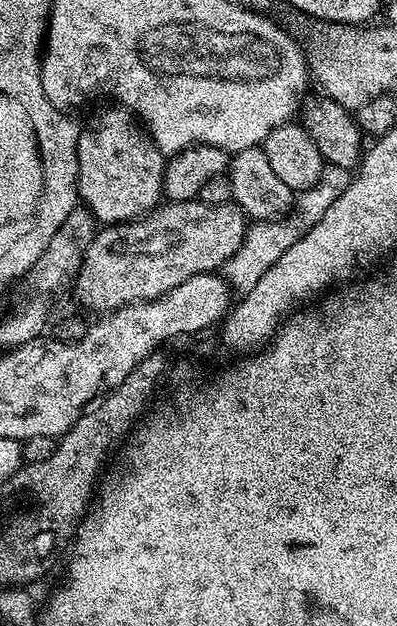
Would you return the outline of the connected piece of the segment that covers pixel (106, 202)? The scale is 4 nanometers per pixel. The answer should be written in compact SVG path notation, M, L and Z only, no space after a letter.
M121 105L106 106L110 107L96 112L90 124L78 132L78 197L81 206L89 210L99 224L113 225L140 219L163 202L162 174L167 160L131 112Z

